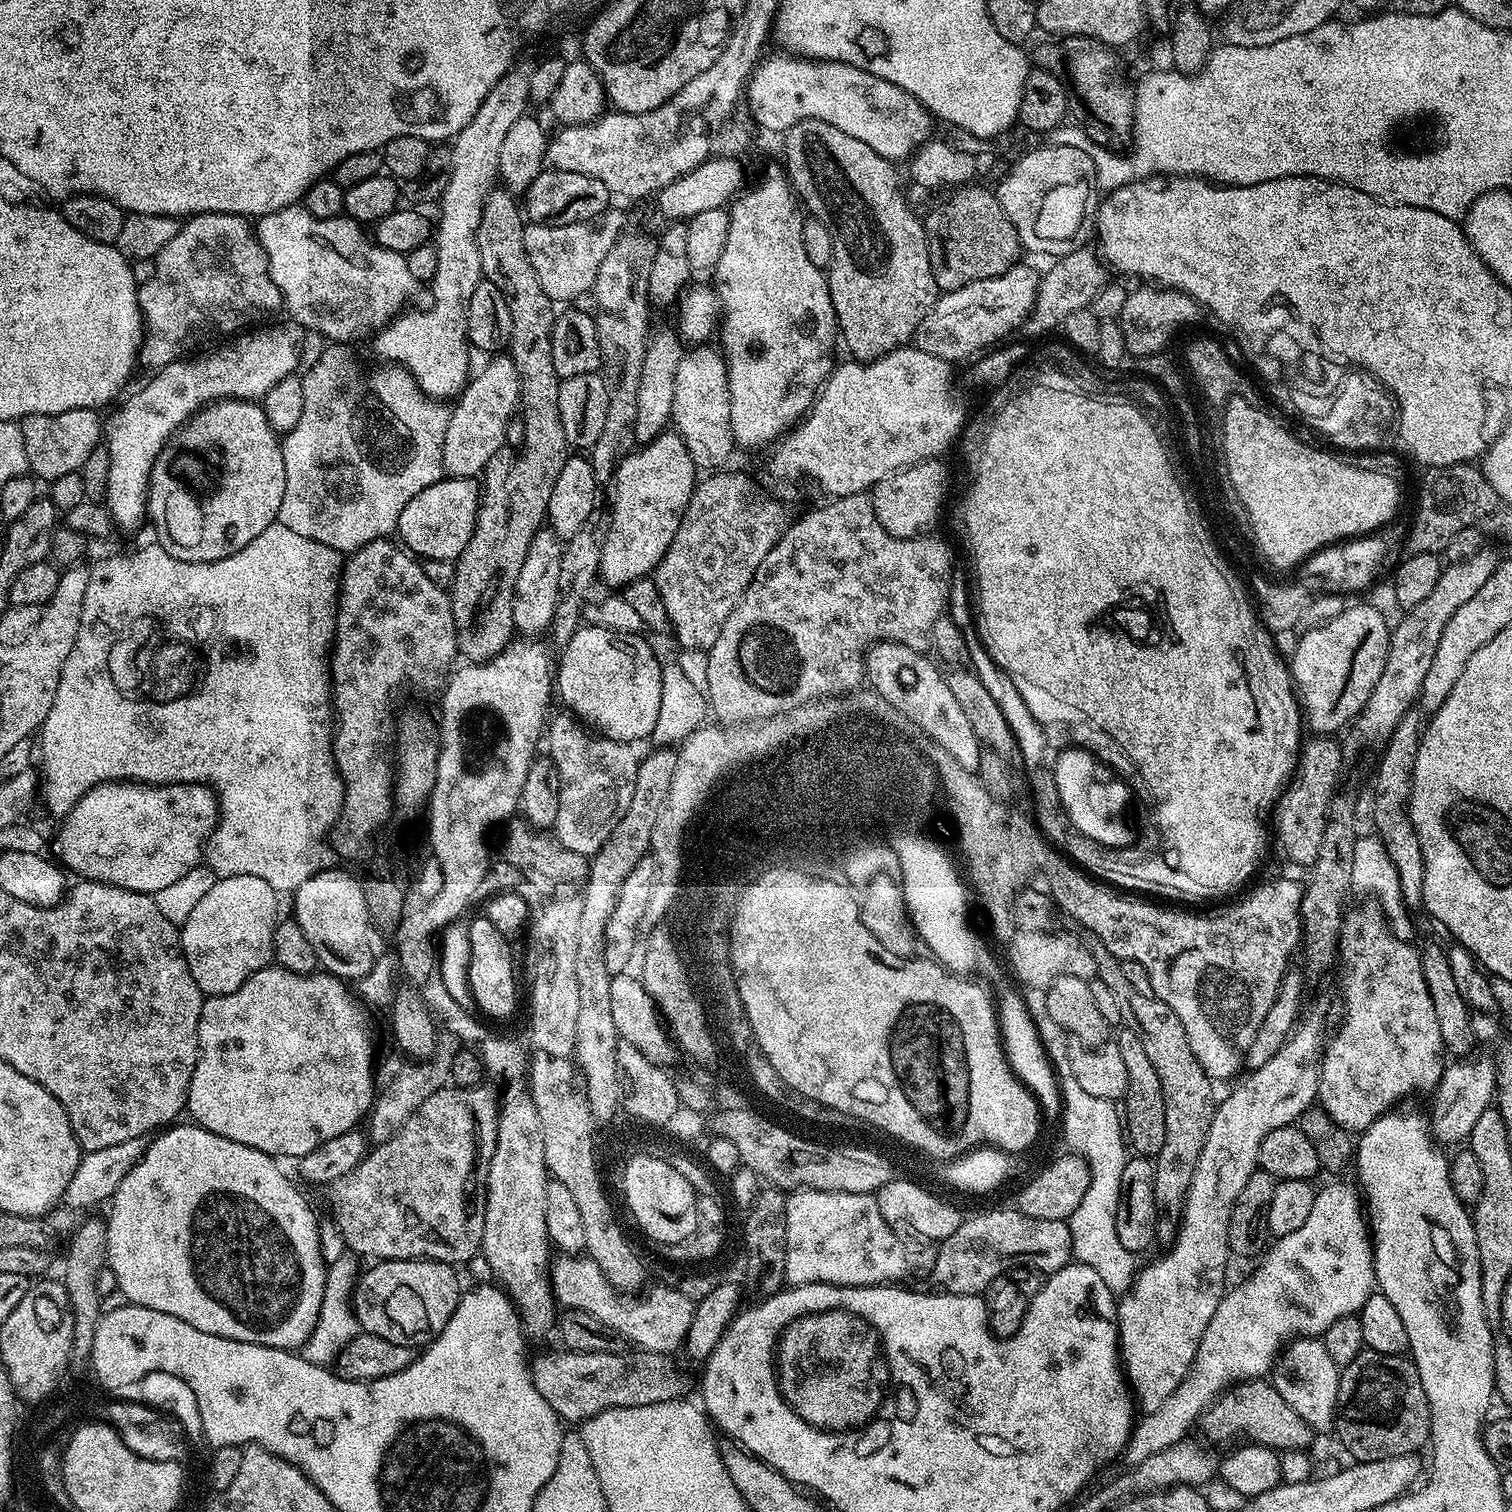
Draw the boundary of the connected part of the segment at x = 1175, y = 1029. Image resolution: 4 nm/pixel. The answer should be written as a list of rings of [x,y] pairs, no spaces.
[[[1093,943],[1091,950],[1096,963],[1096,976],[1106,982],[1106,987],[1114,994],[1118,1010],[1122,1010],[1123,1023],[1142,1038],[1142,1047],[1146,1049],[1146,1055],[1154,1065],[1158,1082],[1162,1082],[1162,1094],[1166,1102],[1166,1142],[1162,1142],[1162,1150],[1154,1158],[1154,1198],[1156,1239],[1161,1245],[1167,1246],[1176,1238],[1180,1215],[1184,1213],[1186,1192],[1190,1190],[1190,1180],[1194,1178],[1194,1166],[1198,1166],[1212,1115],[1218,1107],[1217,1097],[1212,1097],[1214,1081],[1206,1074],[1206,1070],[1202,1070],[1198,1058],[1194,1058],[1194,1050],[1190,1050],[1190,1042],[1186,1039],[1186,1030],[1182,1030],[1178,1014],[1174,1014],[1174,1010],[1170,1010],[1166,1002],[1155,996],[1138,994],[1122,974],[1121,961],[1110,954],[1104,944]]]

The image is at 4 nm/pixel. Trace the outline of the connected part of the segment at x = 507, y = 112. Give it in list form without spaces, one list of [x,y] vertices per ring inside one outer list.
[[[513,66],[482,98],[482,106],[478,106],[478,114],[470,118],[470,122],[451,141],[450,147],[454,158],[454,174],[450,174],[450,186],[440,195],[438,209],[440,208],[440,221],[434,224],[434,243],[438,250],[438,274],[430,282],[432,288],[432,305],[425,312],[405,311],[403,314],[391,319],[383,328],[371,337],[372,348],[381,356],[381,361],[391,362],[393,365],[406,369],[416,380],[416,385],[434,400],[441,402],[455,398],[464,391],[464,385],[470,379],[468,372],[468,331],[466,330],[466,314],[470,302],[470,291],[460,292],[460,280],[476,282],[481,279],[480,259],[478,258],[478,222],[482,222],[482,206],[486,198],[497,187],[499,177],[499,154],[502,142],[510,131],[510,126],[522,118],[530,108],[530,78],[525,69]]]

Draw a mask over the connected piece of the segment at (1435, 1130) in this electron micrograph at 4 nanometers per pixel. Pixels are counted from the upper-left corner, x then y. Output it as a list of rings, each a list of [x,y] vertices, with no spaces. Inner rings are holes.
[[[1477,1055],[1475,1058],[1460,1058],[1449,1063],[1444,1070],[1444,1077],[1434,1089],[1430,1127],[1433,1137],[1441,1145],[1456,1144],[1459,1140],[1467,1141],[1474,1130],[1474,1122],[1493,1103],[1496,1094],[1497,1067],[1491,1059]]]

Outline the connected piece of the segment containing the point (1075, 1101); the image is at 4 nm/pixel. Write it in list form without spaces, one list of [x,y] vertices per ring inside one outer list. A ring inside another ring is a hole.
[[[1033,991],[1027,997],[1028,1012],[1032,1016],[1034,1026],[1040,1035],[1040,1041],[1048,1054],[1052,1067],[1059,1077],[1058,1083],[1062,1093],[1062,1121],[1064,1120],[1064,1140],[1071,1151],[1077,1156],[1084,1157],[1092,1177],[1082,1202],[1078,1202],[1078,1210],[1069,1216],[1066,1223],[1072,1235],[1072,1260],[1078,1264],[1090,1266],[1110,1286],[1113,1294],[1127,1292],[1136,1280],[1138,1271],[1137,1253],[1126,1250],[1118,1239],[1118,1198],[1122,1186],[1122,1170],[1130,1159],[1126,1147],[1126,1136],[1122,1131],[1122,1116],[1117,1105],[1106,1098],[1094,1098],[1074,1082],[1070,1070],[1070,1054],[1068,1045],[1070,1037],[1054,1018],[1050,1018],[1050,1010],[1046,1010],[1044,992]],[[1125,1148],[1125,1149],[1124,1149]]]

